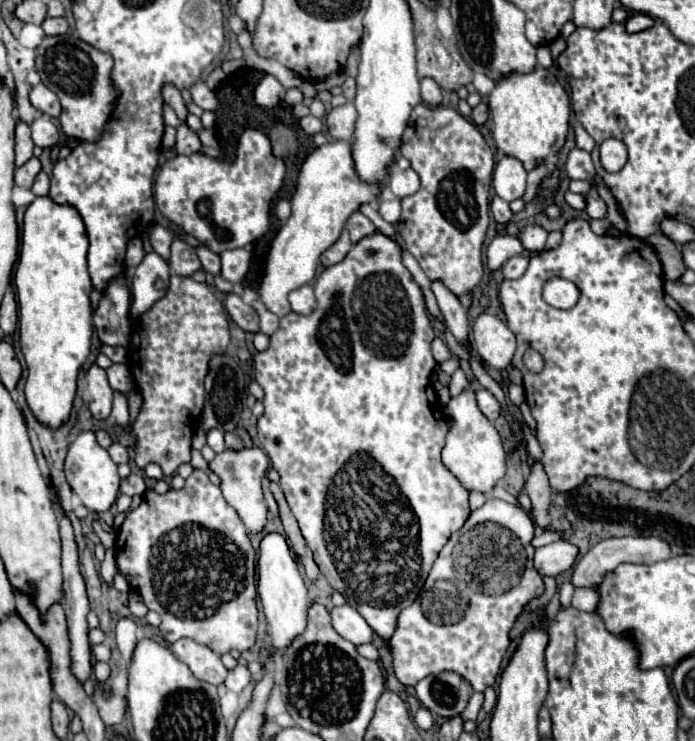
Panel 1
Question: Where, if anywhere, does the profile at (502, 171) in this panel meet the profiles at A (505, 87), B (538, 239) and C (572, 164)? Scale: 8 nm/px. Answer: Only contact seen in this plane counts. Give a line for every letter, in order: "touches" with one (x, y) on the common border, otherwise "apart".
A: touches (515, 158)
B: apart
C: apart

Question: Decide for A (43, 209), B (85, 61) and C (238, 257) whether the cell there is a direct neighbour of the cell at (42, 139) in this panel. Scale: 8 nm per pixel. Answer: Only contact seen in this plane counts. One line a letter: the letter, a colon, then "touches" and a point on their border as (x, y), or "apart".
A: apart
B: touches (59, 128)
C: apart

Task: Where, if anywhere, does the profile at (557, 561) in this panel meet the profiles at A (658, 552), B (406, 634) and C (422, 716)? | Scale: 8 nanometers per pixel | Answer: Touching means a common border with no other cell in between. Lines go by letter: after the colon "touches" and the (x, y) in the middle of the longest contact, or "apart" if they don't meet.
A: touches (573, 565)
B: touches (534, 566)
C: apart

